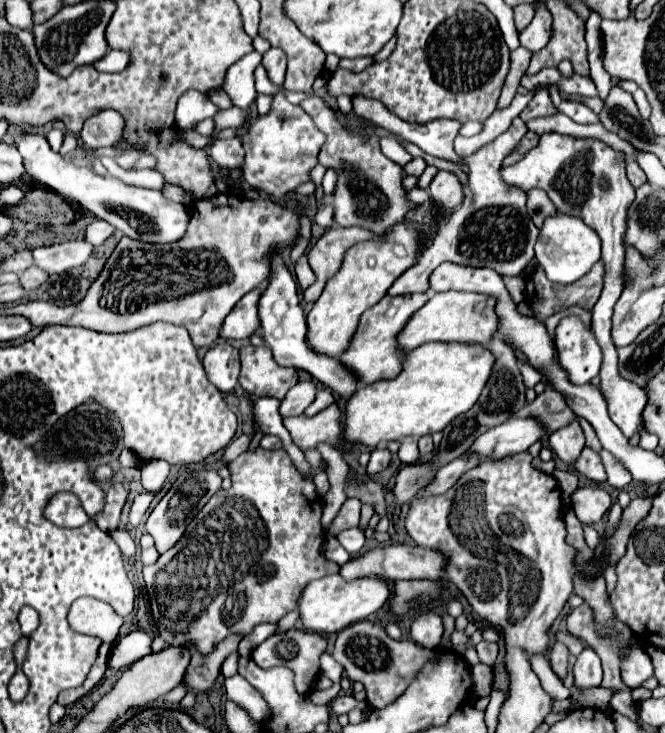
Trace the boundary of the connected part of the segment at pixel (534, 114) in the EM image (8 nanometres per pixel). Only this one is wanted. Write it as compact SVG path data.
M541 88L541 90L535 92L535 96L527 104L527 108L519 114L519 118L521 120L533 120L533 118L541 118L541 116L547 116L547 114L557 114L557 108L553 106L549 92L545 88Z

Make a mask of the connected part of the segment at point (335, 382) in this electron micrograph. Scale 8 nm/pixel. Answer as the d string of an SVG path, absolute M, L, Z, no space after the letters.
M273 252L273 256L271 256L271 276L267 278L267 286L259 298L259 322L261 322L261 338L271 348L273 360L277 364L293 366L293 368L309 372L313 378L317 378L321 384L325 384L339 396L351 396L351 392L355 392L355 388L357 388L355 380L351 380L351 376L347 376L347 372L343 372L337 358L319 356L309 350L309 346L305 342L307 322L305 322L305 314L303 314L303 308L299 302L297 284L293 280L291 272L287 270L279 252Z

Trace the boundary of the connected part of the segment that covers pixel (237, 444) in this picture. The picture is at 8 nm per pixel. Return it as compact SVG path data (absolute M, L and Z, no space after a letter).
M243 434L243 436L235 438L235 440L225 448L221 460L223 460L223 462L231 462L231 460L235 460L235 458L249 446L249 442L251 442L251 434Z

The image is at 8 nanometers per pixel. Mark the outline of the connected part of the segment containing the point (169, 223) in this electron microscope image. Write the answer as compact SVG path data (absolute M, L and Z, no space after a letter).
M17 132L15 144L23 156L23 162L27 164L25 168L27 174L35 182L55 190L69 202L79 204L83 212L89 212L97 216L99 220L109 222L111 226L121 230L125 236L151 242L151 244L169 244L171 240L179 240L179 236L183 236L183 232L187 230L189 210L183 204L163 198L159 190L129 186L121 182L119 178L103 178L87 166L77 166L71 160L63 158L61 154L53 152L43 134Z

